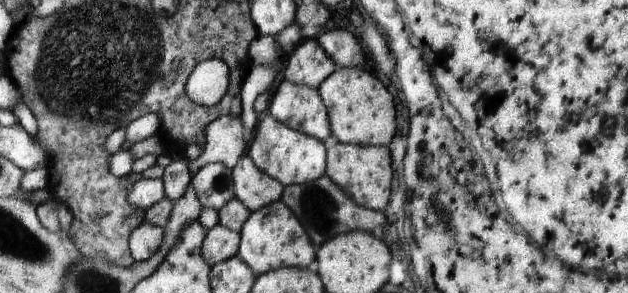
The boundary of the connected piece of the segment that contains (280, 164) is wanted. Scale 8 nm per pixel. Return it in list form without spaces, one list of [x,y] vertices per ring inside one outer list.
[[[269,113],[259,121],[254,132],[255,137],[250,150],[248,150],[248,156],[258,167],[258,170],[280,182],[283,187],[304,184],[320,178],[325,173],[326,142],[320,142],[318,138],[292,130],[290,126],[278,122]]]

